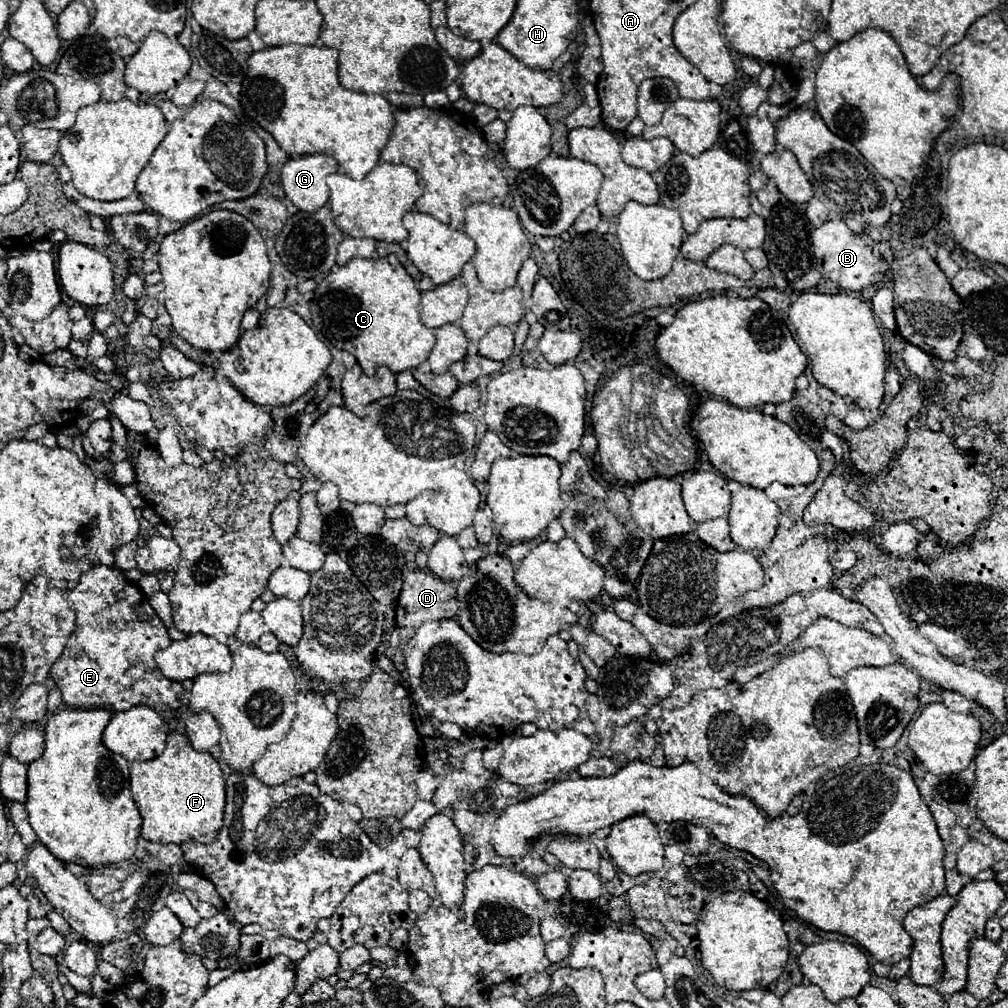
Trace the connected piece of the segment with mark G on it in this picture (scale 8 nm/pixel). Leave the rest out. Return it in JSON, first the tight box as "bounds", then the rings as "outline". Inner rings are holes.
{"bounds":[282,155,338,213],"outline":[[[304,155],[290,159],[282,167],[282,185],[286,197],[302,211],[314,213],[330,199],[326,177],[338,171],[338,161],[332,155]]]}

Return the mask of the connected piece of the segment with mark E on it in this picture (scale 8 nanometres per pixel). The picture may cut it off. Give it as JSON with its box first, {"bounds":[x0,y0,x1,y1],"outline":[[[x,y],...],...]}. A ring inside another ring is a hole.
{"bounds":[52,561,188,711],"outline":[[[80,561],[82,579],[68,593],[76,611],[76,633],[70,637],[62,659],[52,667],[52,679],[68,705],[108,707],[126,711],[138,703],[156,711],[178,709],[188,701],[182,683],[160,673],[154,653],[170,645],[168,631],[152,611],[148,599],[136,585],[126,583],[116,567],[104,567]]]}

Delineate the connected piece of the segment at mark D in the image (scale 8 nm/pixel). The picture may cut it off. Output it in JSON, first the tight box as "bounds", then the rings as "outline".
{"bounds":[396,569,456,641],"outline":[[[416,569],[404,575],[404,589],[398,599],[398,609],[396,609],[396,629],[402,641],[408,641],[412,633],[426,621],[436,621],[436,619],[454,619],[456,617],[456,601],[454,601],[454,589],[450,583],[444,579],[436,577],[434,573],[426,569]]]}

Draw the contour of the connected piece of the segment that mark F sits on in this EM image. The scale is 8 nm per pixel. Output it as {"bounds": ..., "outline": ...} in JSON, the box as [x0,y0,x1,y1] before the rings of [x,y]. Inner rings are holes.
{"bounds":[130,733,224,843],"outline":[[[170,733],[164,753],[150,761],[130,765],[134,801],[144,819],[140,835],[158,843],[182,843],[188,839],[214,843],[224,815],[224,779],[220,763],[208,751],[196,751],[188,737]]]}

